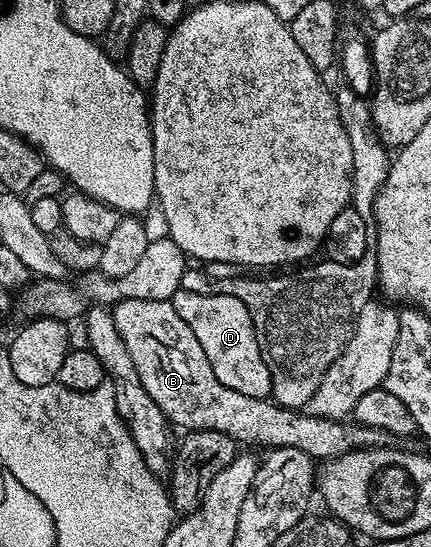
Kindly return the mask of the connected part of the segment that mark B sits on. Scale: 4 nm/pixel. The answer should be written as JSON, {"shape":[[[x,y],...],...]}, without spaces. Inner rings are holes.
{"shape":[[[125,300],[117,303],[110,308],[113,321],[117,325],[117,333],[121,333],[121,341],[125,341],[125,349],[129,349],[129,358],[133,361],[133,366],[137,369],[137,377],[141,377],[141,385],[145,385],[145,393],[149,393],[149,397],[153,397],[153,401],[157,401],[161,412],[167,418],[167,422],[172,428],[180,427],[180,432],[189,431],[216,431],[217,433],[225,433],[225,437],[229,437],[236,445],[243,443],[260,443],[263,449],[274,449],[277,447],[292,447],[293,449],[301,449],[301,453],[309,453],[309,457],[316,461],[326,461],[328,459],[336,459],[338,455],[344,455],[350,451],[365,451],[368,447],[381,447],[388,442],[388,435],[384,431],[377,429],[369,429],[365,425],[354,421],[344,421],[341,419],[318,419],[310,413],[300,413],[295,409],[284,409],[270,398],[254,399],[253,397],[245,397],[245,393],[237,393],[233,389],[229,389],[229,385],[221,385],[217,381],[217,373],[213,373],[213,365],[209,365],[209,357],[205,357],[205,349],[201,349],[201,341],[197,341],[197,337],[193,337],[193,329],[189,329],[189,325],[185,325],[185,321],[181,321],[181,317],[177,313],[177,309],[173,309],[171,300]]]}

